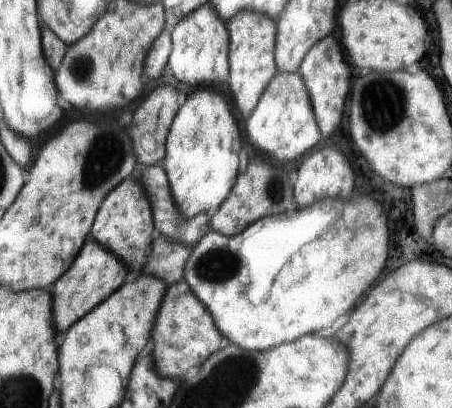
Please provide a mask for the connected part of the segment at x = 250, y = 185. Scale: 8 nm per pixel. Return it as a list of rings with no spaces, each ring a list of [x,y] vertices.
[[[254,157],[249,160],[245,173],[240,173],[235,179],[230,195],[218,208],[218,211],[209,219],[210,229],[216,230],[222,235],[232,237],[242,233],[250,224],[266,216],[280,215],[296,210],[299,205],[293,194],[294,184],[288,179],[288,173],[278,167],[276,163],[270,163],[268,159]]]

